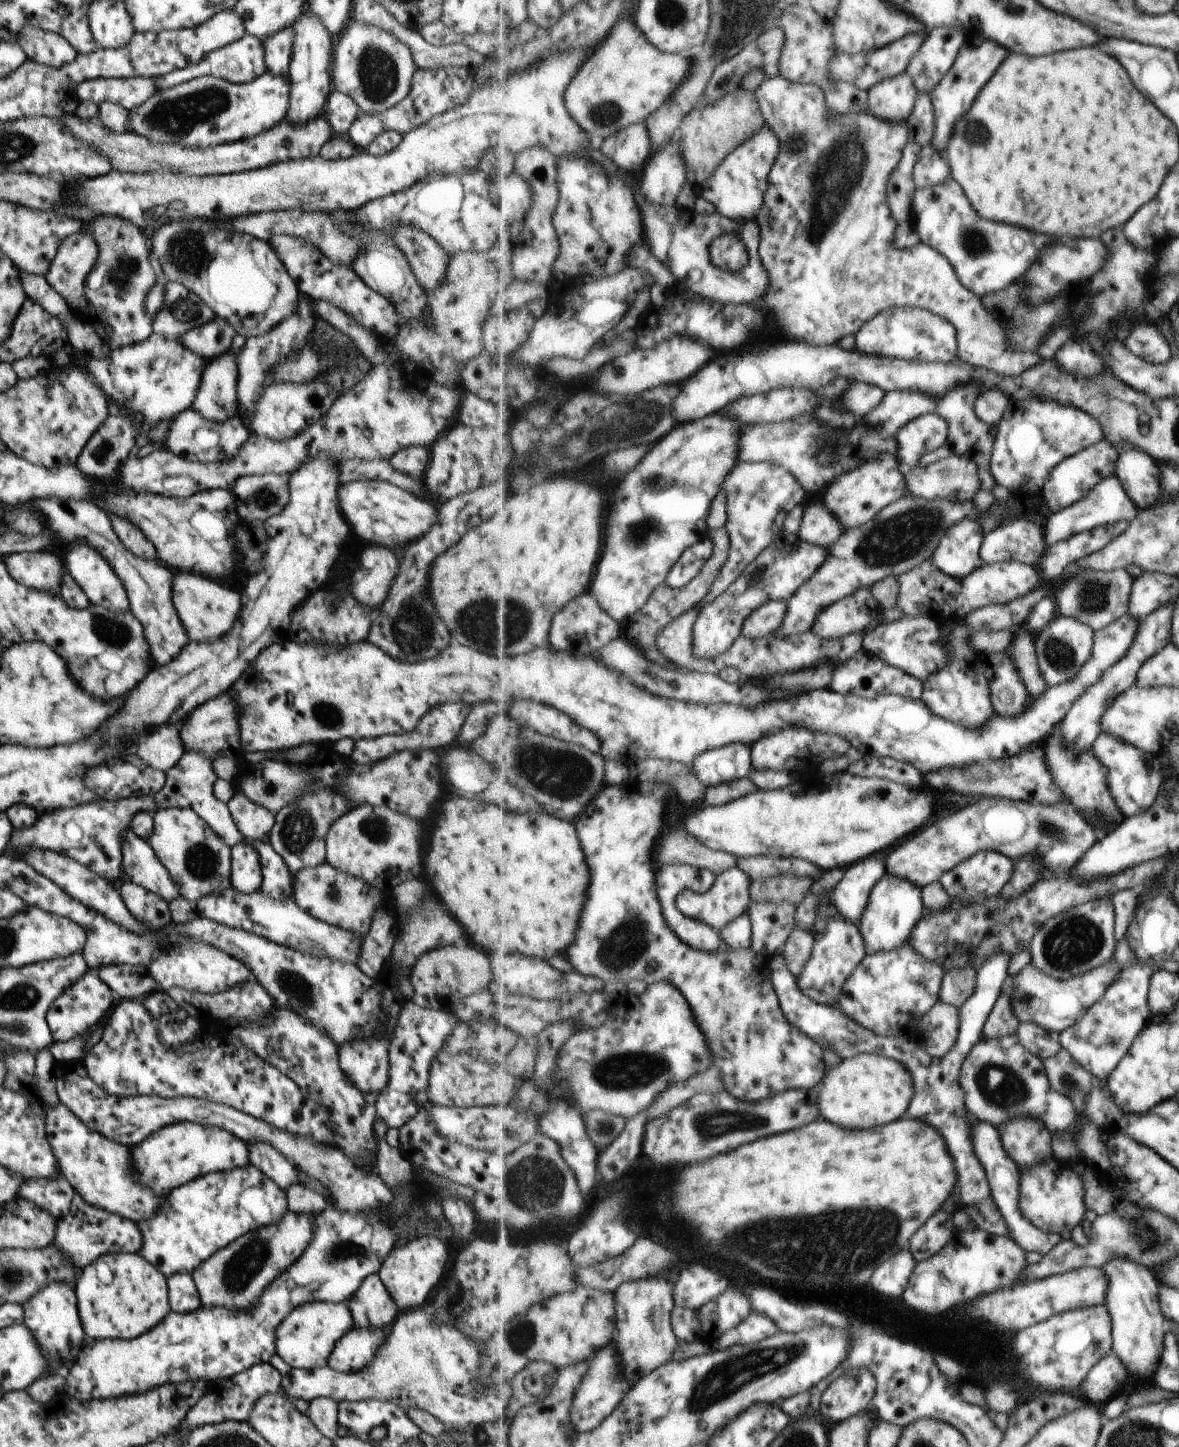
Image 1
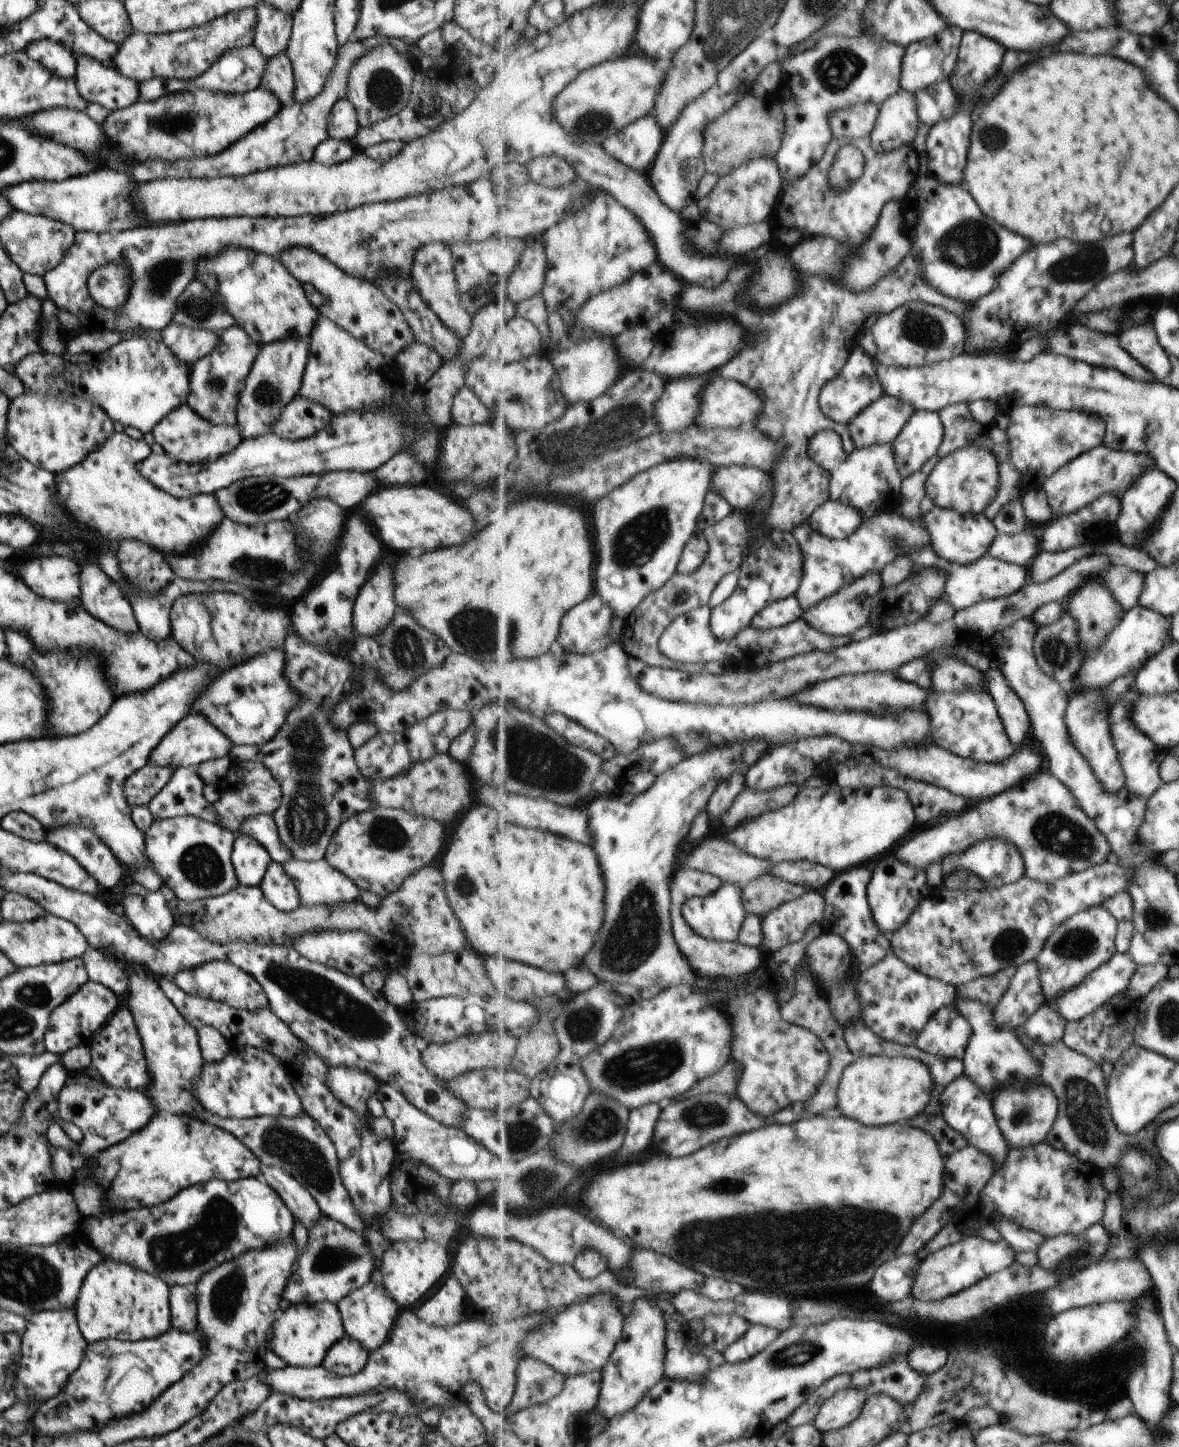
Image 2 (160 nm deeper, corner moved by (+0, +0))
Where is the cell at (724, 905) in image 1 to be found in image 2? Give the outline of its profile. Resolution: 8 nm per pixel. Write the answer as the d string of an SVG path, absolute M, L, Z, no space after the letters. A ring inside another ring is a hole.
M724 883L715 895L705 898L695 896L688 900L682 910L685 920L692 925L693 932L696 932L698 936L726 943L734 943L740 938L741 929L749 915L745 910L743 886L729 883Z

